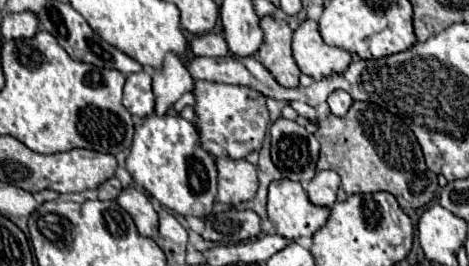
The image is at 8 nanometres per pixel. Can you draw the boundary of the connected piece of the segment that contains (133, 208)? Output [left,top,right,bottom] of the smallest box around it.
[118,187,160,241]

